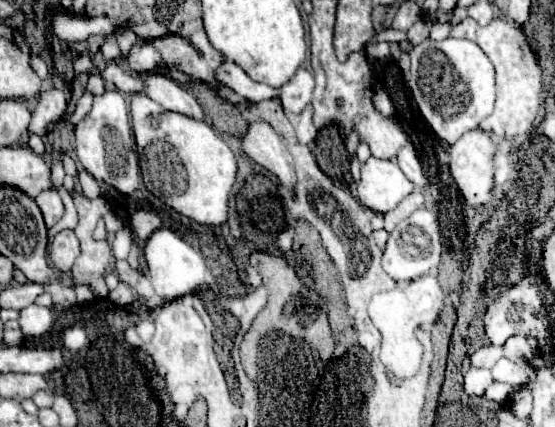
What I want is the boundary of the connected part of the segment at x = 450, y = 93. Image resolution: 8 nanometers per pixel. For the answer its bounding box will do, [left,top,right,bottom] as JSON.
[407,39,495,145]

